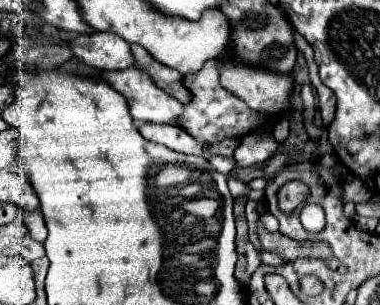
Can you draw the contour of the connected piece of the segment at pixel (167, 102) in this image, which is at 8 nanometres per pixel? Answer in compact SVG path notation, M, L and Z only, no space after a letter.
M129 67L123 71L103 71L97 75L97 79L105 79L105 83L109 83L127 99L133 121L177 125L183 105L175 97L163 93L139 67Z

